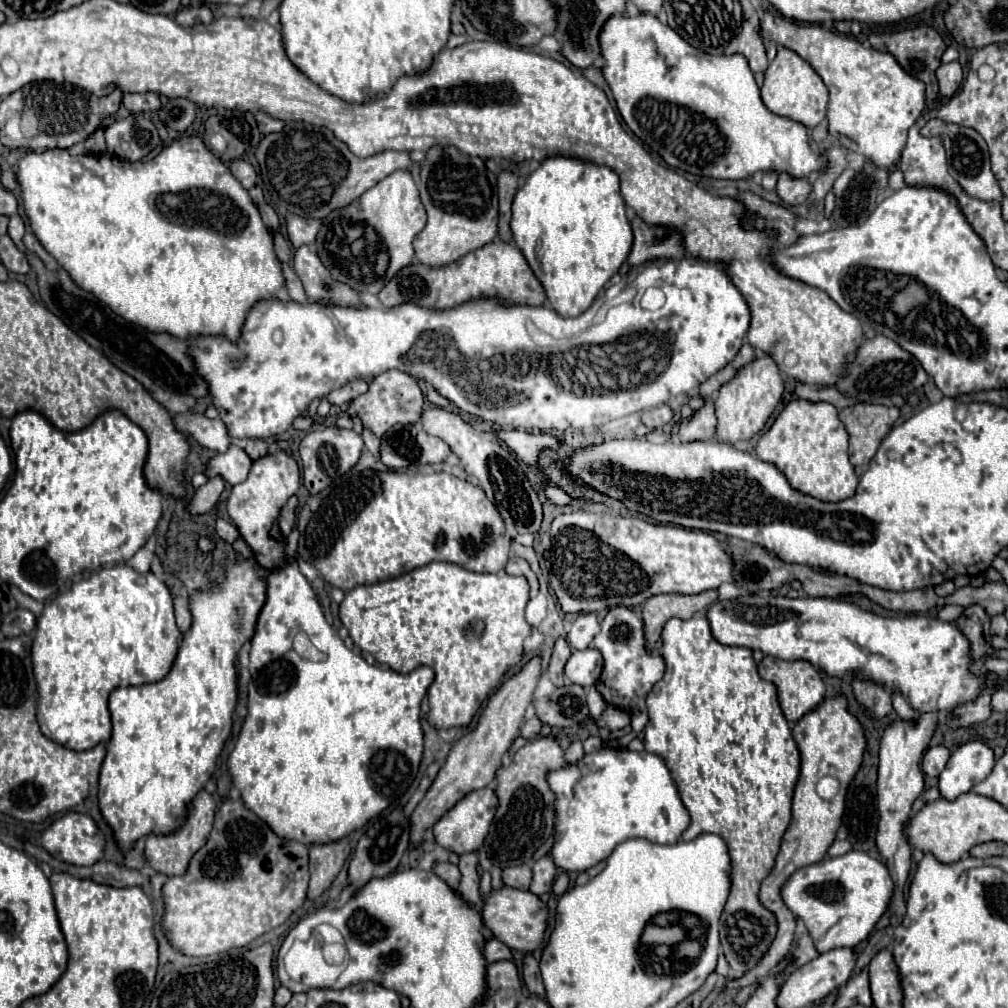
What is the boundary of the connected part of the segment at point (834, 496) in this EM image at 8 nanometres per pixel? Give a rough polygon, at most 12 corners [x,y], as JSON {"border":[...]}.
{"border":[[792,400],[760,460],[822,502],[854,496],[848,432],[828,402]]}

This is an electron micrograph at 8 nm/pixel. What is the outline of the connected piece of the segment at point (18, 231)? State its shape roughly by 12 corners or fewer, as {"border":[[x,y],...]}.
{"border":[[18,214],[8,220],[8,236],[22,252],[24,222]]}

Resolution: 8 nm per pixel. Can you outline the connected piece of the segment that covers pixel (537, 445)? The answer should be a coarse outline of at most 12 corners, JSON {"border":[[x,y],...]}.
{"border":[[500,430],[504,444],[528,466],[544,448],[556,448],[548,434]]}

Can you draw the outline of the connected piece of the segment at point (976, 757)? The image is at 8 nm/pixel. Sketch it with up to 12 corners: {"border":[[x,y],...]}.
{"border":[[966,742],[940,774],[940,796],[954,800],[982,782],[992,750]]}

